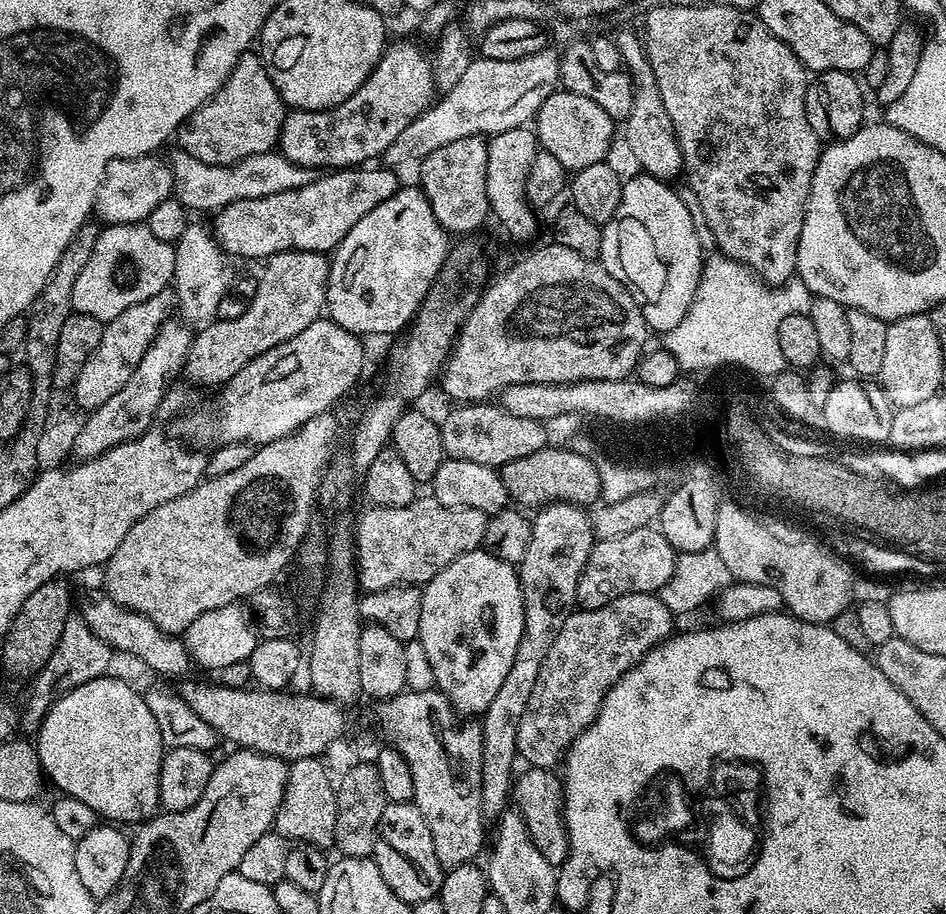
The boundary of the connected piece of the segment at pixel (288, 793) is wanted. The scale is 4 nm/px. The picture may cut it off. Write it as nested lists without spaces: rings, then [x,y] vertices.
[[[311,756],[289,763],[286,790],[282,794],[282,806],[278,806],[274,830],[289,842],[317,844],[328,850],[336,838],[336,788],[324,762]]]

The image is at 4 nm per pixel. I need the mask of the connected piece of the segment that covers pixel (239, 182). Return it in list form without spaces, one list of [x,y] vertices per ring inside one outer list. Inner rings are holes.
[[[279,150],[254,154],[250,158],[239,160],[236,164],[207,164],[198,162],[198,158],[185,152],[173,152],[170,167],[174,196],[193,213],[215,214],[230,202],[246,198],[266,198],[266,194],[280,194],[282,190],[298,190],[318,176],[317,169],[298,166],[287,160]]]

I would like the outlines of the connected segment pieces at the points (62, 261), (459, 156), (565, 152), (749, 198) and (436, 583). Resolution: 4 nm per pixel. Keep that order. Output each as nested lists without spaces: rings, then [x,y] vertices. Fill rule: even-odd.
[[[95,223],[84,224],[74,234],[74,238],[70,238],[66,250],[62,250],[62,258],[58,258],[58,266],[54,266],[52,277],[48,279],[46,286],[42,286],[38,298],[34,298],[32,307],[26,313],[28,325],[22,356],[28,359],[26,367],[34,378],[50,378],[54,374],[54,362],[58,358],[58,337],[62,334],[62,326],[66,326],[66,318],[70,318],[74,311],[74,282],[78,274],[82,274],[86,262],[90,262],[90,254],[94,254],[94,242],[98,242],[101,225]]]
[[[483,135],[459,138],[456,142],[434,150],[424,160],[419,161],[420,168],[419,187],[430,202],[430,210],[434,210],[434,218],[444,227],[445,232],[455,234],[474,234],[484,224],[484,219],[489,219],[488,195],[486,194],[486,154],[488,153],[488,140]]]
[[[557,90],[541,104],[534,117],[534,131],[539,147],[554,154],[558,162],[569,173],[575,174],[586,166],[605,163],[608,151],[612,148],[612,128],[614,121],[598,102],[582,98],[582,94]]]
[[[705,2],[702,5],[668,5],[658,9],[650,9],[643,17],[644,32],[642,39],[644,49],[648,55],[650,66],[654,70],[654,78],[658,90],[662,94],[662,103],[666,105],[666,114],[670,114],[670,122],[674,126],[674,134],[678,138],[678,146],[682,150],[684,159],[683,175],[688,176],[687,187],[696,195],[696,205],[702,224],[705,229],[713,232],[715,247],[719,255],[728,256],[731,260],[746,265],[751,272],[756,273],[766,284],[779,286],[796,276],[796,251],[798,250],[798,238],[802,232],[804,221],[804,207],[810,194],[810,182],[814,170],[820,161],[822,142],[817,134],[814,134],[807,121],[806,96],[810,81],[810,73],[801,64],[799,58],[766,26],[760,21],[755,11],[747,8],[735,8],[723,2],[711,4]]]
[[[477,550],[467,552],[423,585],[418,645],[432,671],[435,687],[464,718],[476,718],[498,694],[524,633],[520,573],[513,565]]]

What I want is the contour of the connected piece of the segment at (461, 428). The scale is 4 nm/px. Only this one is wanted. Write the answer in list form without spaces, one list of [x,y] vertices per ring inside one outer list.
[[[473,402],[452,406],[439,421],[445,457],[462,462],[479,462],[499,470],[506,462],[526,458],[534,450],[542,450],[549,443],[548,432],[543,423],[534,418],[520,418],[510,414],[494,402]]]

